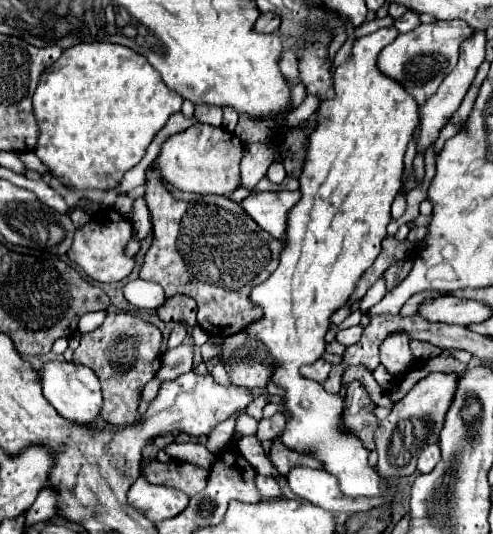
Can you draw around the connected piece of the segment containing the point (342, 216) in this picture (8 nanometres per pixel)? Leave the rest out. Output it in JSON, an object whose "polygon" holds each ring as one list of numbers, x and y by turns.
{"polygon":[[387,27,355,39,351,61,335,69,333,73,335,95,323,99,319,109,315,111,317,125,309,135,307,155,303,161,303,171,299,175,301,199,287,215,287,233,281,249,279,267,271,273,267,281,253,287,251,291,251,301,263,311,263,315,255,319,251,325,241,329,241,333,249,335,251,341,257,339,263,345,255,349,253,363,271,367,273,373,269,381,285,391,283,415,287,425,277,439,281,439,281,443,291,451,299,451,301,455,315,457,327,473,337,477,343,495,351,499,383,497,385,505,381,505,379,509,385,511,393,511,395,499,403,491,399,485,399,477,379,475,379,471,375,471,375,467,369,465,367,449,363,447,361,439,343,427,343,407,345,407,343,395,325,391,325,387,319,385,317,381,303,377,299,369,303,365,315,363,325,353,327,347,325,335,331,327,331,315,349,301,361,275,377,259,381,251,381,241,387,237,385,227,391,221,391,201,401,191,403,155,411,139,411,133,419,123,417,103,413,97,407,95,407,91,397,81,379,73,375,65,377,53,385,45,395,41,397,35,399,31,395,27]]}

